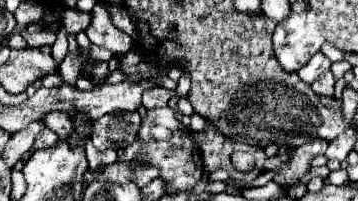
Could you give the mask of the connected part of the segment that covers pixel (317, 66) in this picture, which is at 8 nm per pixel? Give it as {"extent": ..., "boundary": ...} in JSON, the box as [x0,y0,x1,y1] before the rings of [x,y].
{"extent":[298,51,332,83],"boundary":[[[318,51],[318,53],[298,71],[298,75],[300,75],[300,79],[302,79],[304,83],[312,83],[314,79],[318,79],[318,75],[322,75],[322,71],[328,71],[330,65],[332,65],[332,61],[330,61],[322,51]]]}

